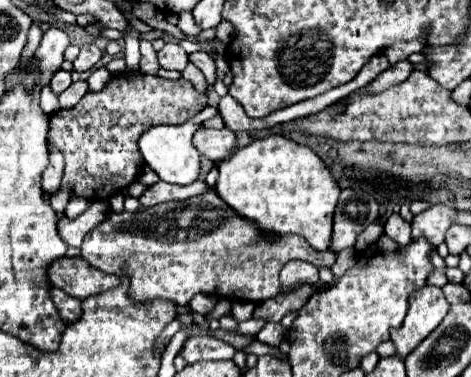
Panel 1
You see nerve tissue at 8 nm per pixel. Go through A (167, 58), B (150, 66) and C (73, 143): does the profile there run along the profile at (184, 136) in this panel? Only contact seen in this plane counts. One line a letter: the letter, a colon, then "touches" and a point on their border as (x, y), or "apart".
A: apart
B: apart
C: touches (163, 124)

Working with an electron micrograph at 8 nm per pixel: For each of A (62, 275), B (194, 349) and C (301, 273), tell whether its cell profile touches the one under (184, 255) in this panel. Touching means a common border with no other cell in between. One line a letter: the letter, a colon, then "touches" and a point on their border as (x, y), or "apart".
A: touches (96, 267)
B: apart
C: touches (288, 261)

